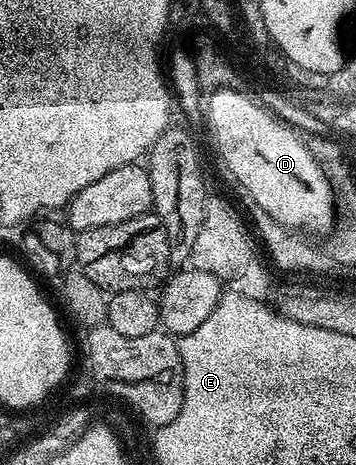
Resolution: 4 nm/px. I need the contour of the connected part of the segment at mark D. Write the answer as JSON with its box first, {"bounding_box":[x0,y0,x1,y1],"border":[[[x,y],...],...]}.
{"bounding_box":[204,92,335,234],"border":[[[222,92],[214,96],[212,106],[204,108],[204,120],[210,123],[210,132],[218,143],[218,156],[234,175],[235,182],[246,188],[245,195],[276,222],[309,234],[321,226],[322,220],[335,219],[333,191],[327,190],[326,180],[314,168],[314,160],[306,156],[306,148],[286,128],[274,124],[271,116],[262,116],[250,100],[234,96],[234,92]]]}

